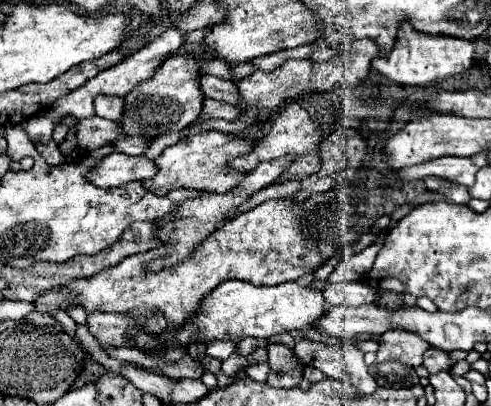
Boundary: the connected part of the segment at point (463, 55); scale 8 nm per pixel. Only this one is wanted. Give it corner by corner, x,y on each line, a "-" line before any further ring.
408,21
399,27
399,35
393,49
371,61
371,67
397,85
429,85
437,79
459,75
471,67
473,45
465,39
455,37
433,37
425,33
417,33

